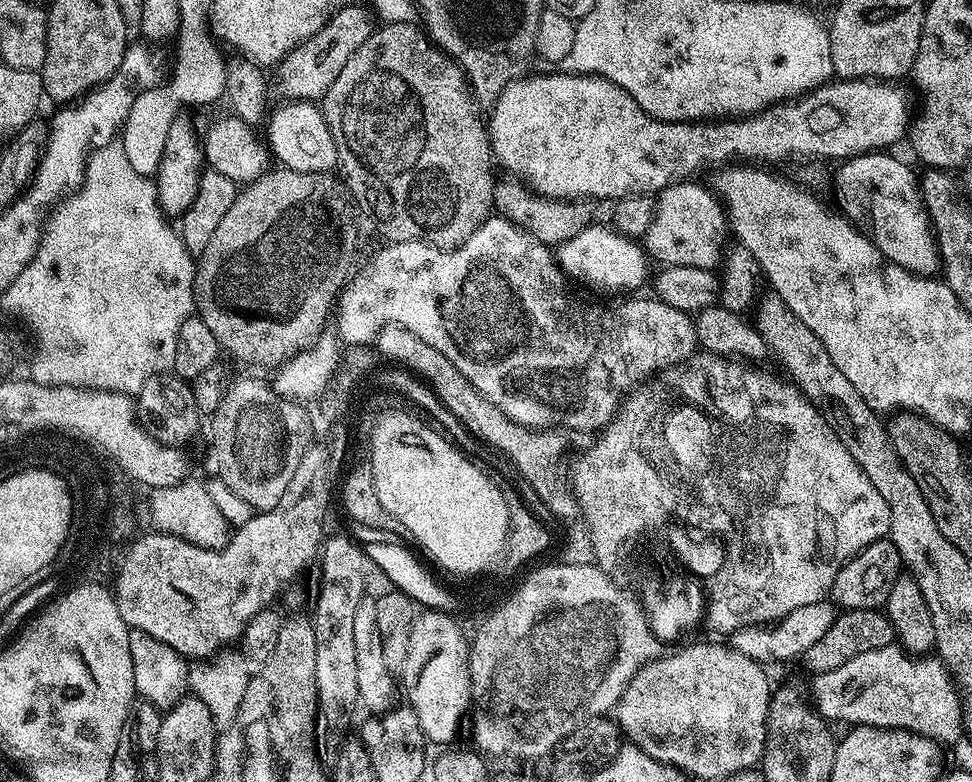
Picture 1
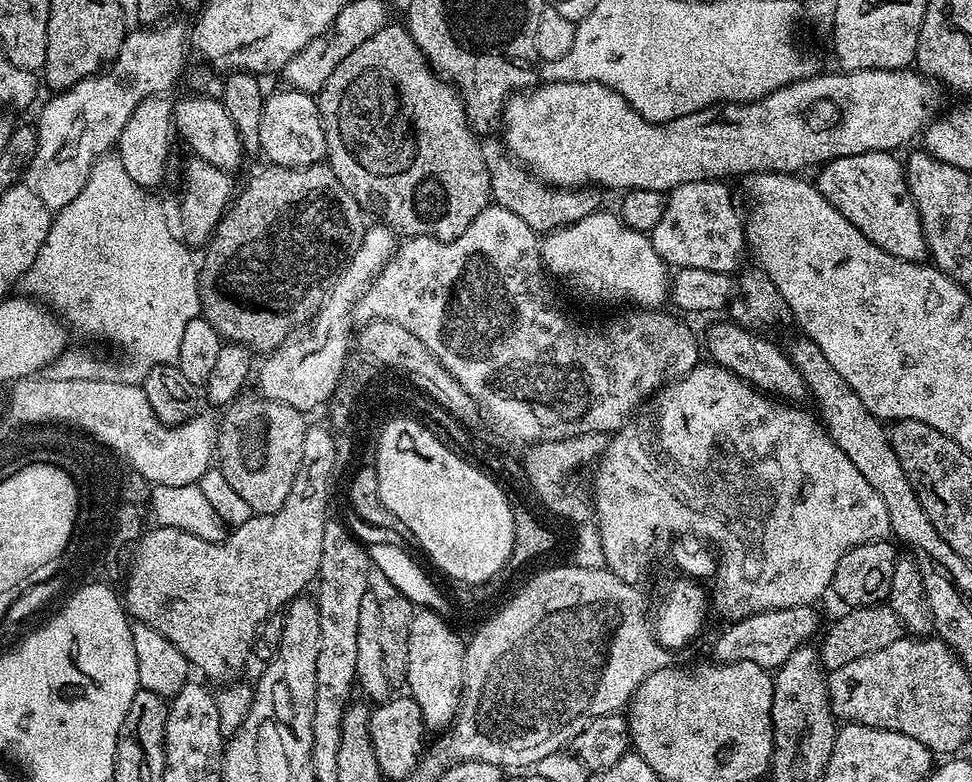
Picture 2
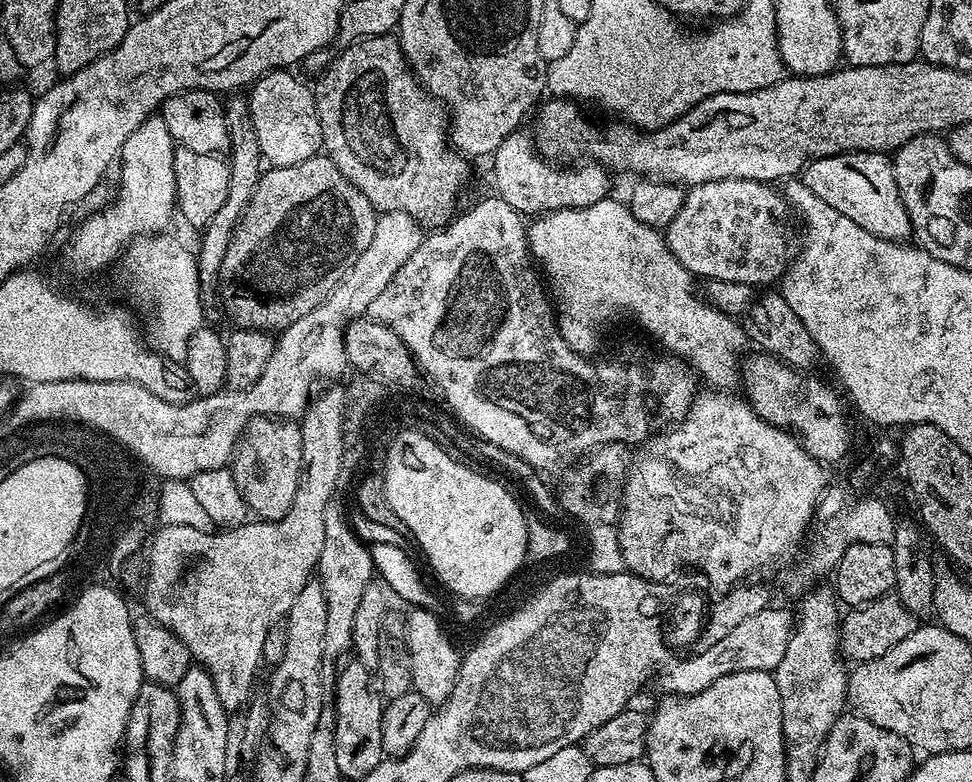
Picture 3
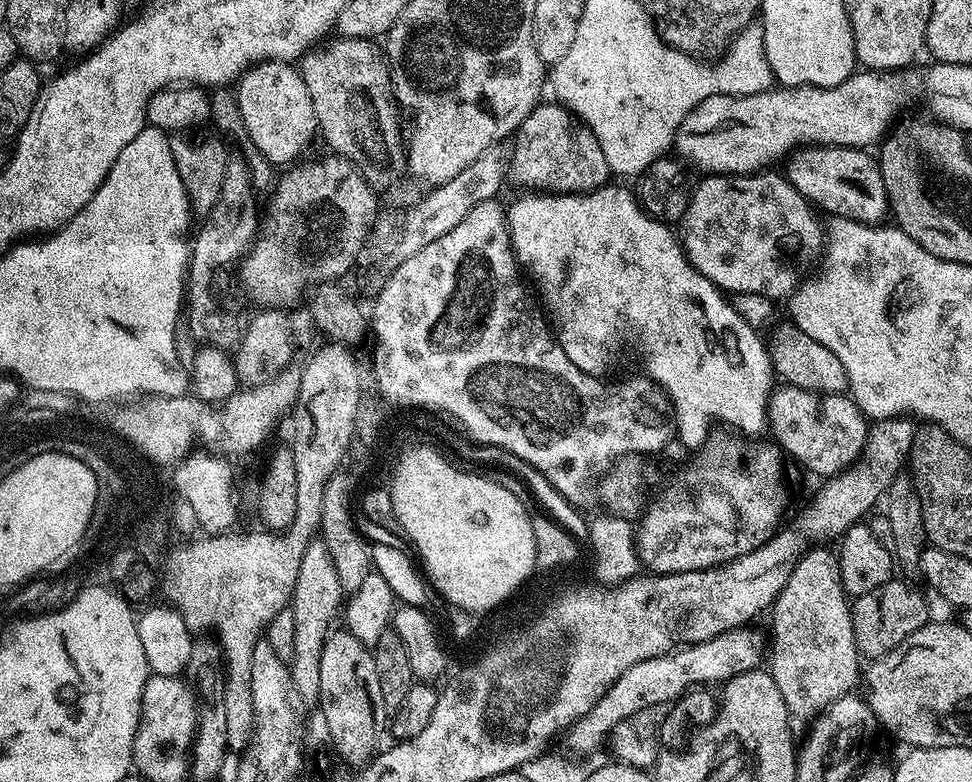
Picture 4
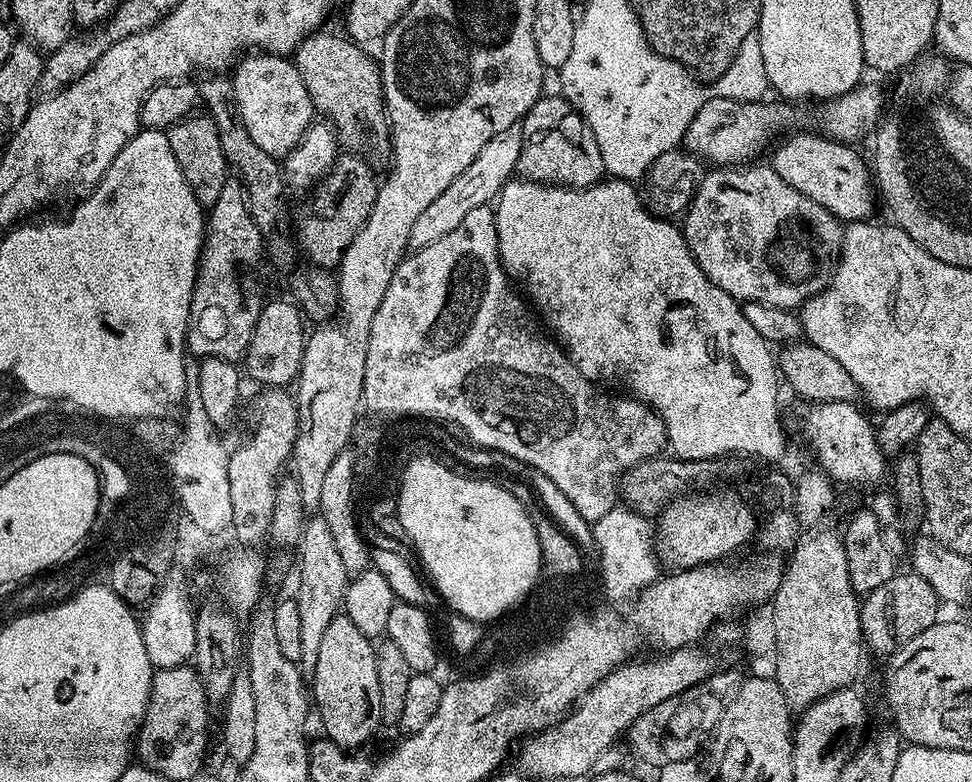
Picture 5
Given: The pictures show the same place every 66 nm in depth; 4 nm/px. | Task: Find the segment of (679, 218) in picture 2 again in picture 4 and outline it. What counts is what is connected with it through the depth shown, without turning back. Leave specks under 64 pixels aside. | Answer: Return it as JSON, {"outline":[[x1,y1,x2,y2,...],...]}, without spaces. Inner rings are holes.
{"outline":[[776,170,746,176,708,174,703,179,697,188,695,185,691,189,688,209,682,221,682,247,688,261,725,293,760,292,773,302,791,297,805,279,807,268,812,263,813,267,824,251,826,228,816,217,817,209]]}

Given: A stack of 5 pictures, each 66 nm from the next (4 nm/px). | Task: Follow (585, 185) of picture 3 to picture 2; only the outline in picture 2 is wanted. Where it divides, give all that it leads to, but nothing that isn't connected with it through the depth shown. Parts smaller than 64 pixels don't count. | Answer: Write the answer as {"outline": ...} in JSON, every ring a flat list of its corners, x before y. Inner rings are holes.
{"outline":[[503,158,491,165,490,186,492,187,491,199,498,206,510,210,510,214,518,214,526,226,530,226,538,234,557,232,559,228,568,228,574,222,582,222,590,214,601,211,601,189,595,186,582,188,554,188,537,180,523,164,511,159]]}

